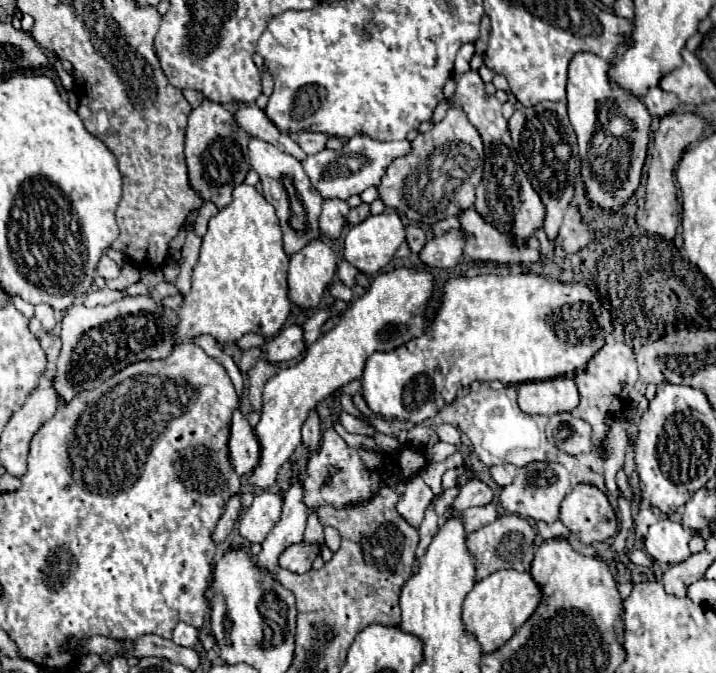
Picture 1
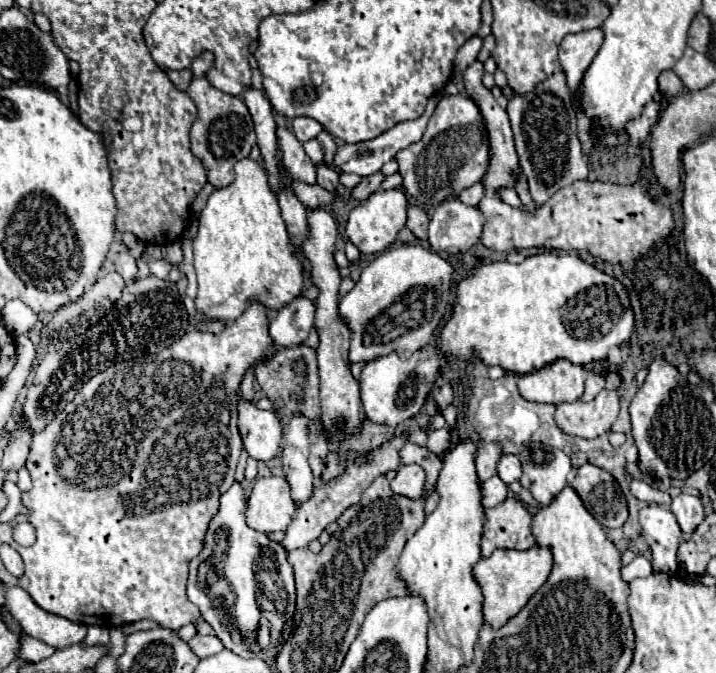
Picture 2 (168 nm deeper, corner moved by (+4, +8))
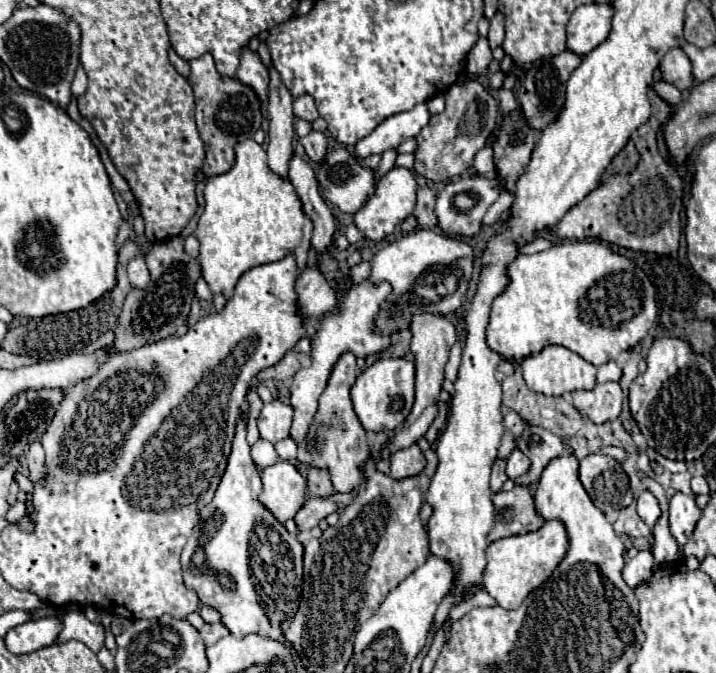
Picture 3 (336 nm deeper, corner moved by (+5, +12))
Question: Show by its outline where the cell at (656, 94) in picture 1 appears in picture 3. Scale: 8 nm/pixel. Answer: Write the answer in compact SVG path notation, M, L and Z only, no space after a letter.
M670 48L660 62L660 70L662 70L662 80L674 84L682 92L690 90L694 84L692 62L682 48Z

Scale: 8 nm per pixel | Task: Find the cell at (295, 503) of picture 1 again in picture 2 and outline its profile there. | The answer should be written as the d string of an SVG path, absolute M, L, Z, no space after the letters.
M293 416L289 420L289 430L285 434L281 462L285 470L285 480L291 486L293 502L303 502L313 492L313 474L307 462L309 456L309 432L307 432L307 418Z

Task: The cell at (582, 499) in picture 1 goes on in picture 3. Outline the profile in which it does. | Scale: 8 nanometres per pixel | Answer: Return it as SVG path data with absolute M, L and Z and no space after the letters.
M588 454L580 460L580 480L596 508L604 514L622 510L634 500L628 474L606 454Z

